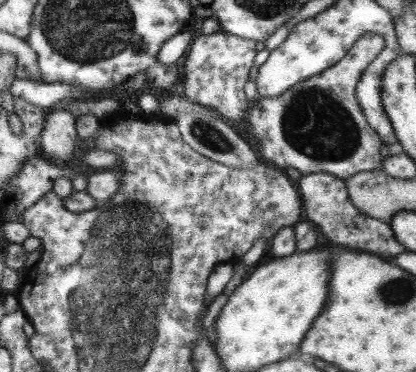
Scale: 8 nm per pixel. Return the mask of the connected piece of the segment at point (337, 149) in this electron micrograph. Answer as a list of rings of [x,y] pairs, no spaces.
[[[365,33],[335,65],[297,82],[281,95],[269,98],[256,96],[251,100],[246,113],[246,121],[255,139],[255,145],[257,145],[255,151],[261,155],[258,158],[270,166],[277,165],[280,170],[284,167],[293,167],[301,175],[323,172],[340,180],[345,180],[354,173],[379,168],[384,159],[379,154],[382,143],[362,115],[355,98],[355,83],[359,81],[363,69],[375,59],[383,47],[381,37],[375,33]]]

